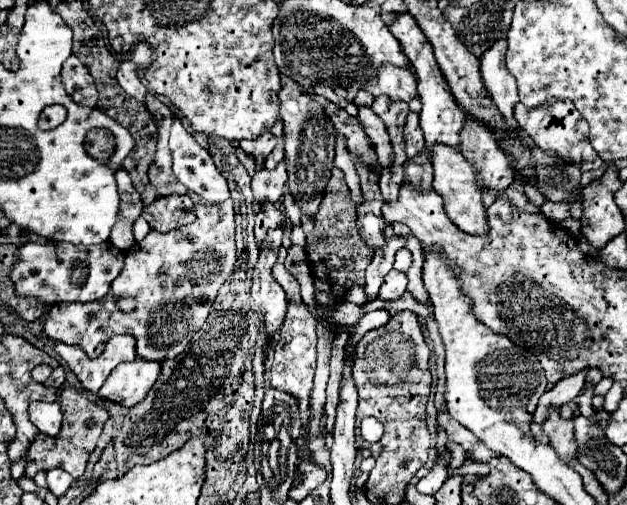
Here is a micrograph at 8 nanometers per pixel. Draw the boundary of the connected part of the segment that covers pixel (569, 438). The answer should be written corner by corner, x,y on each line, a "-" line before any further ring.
559,407
549,411
549,419
543,423
543,431
549,435
549,445
567,465
577,461
577,443
573,437
573,421
559,419

